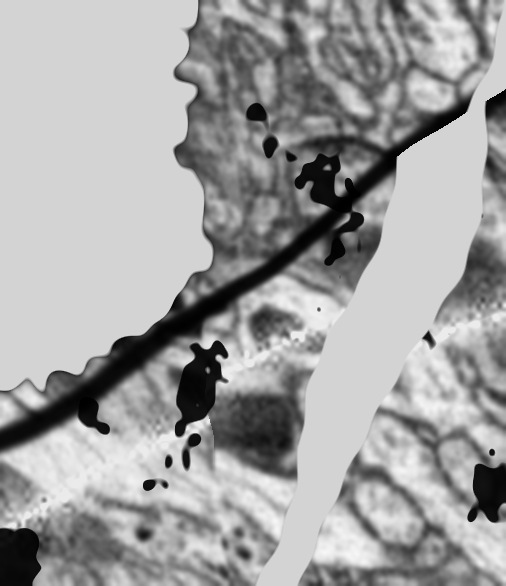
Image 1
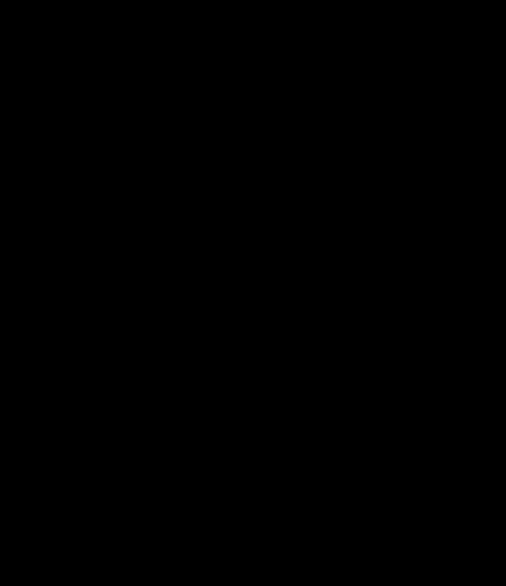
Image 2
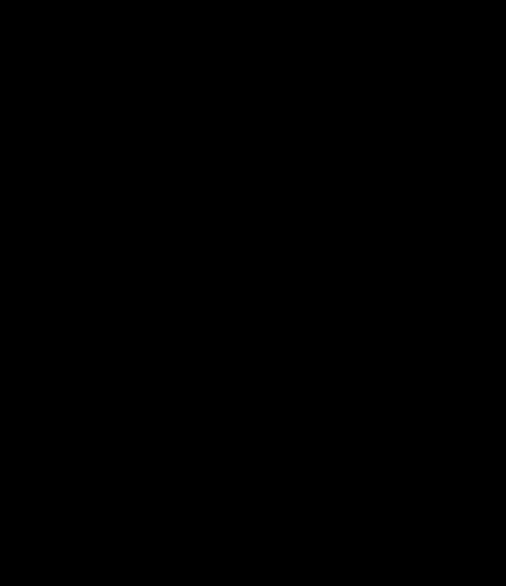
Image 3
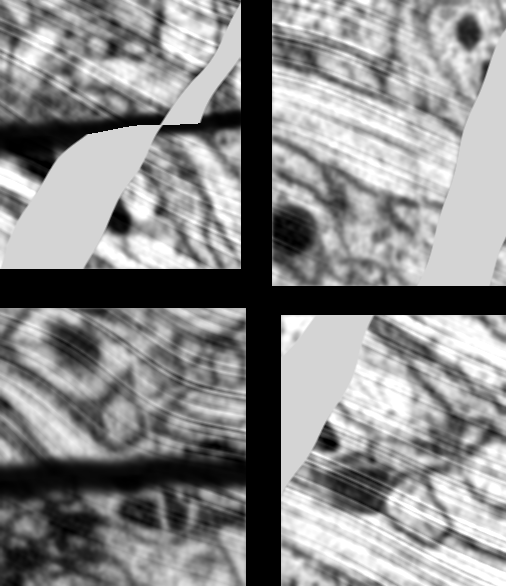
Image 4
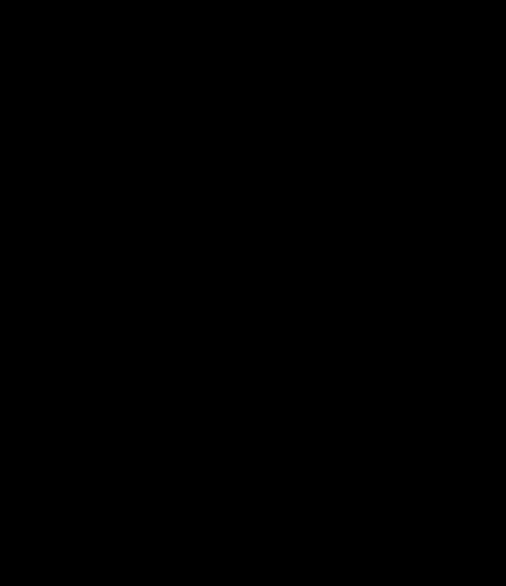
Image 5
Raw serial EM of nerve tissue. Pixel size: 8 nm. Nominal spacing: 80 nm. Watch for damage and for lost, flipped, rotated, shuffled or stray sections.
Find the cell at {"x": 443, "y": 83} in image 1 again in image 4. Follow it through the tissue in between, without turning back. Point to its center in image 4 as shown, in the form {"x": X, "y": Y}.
{"x": 152, "y": 79}

